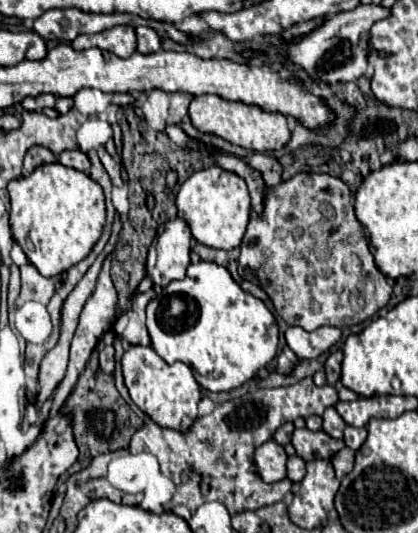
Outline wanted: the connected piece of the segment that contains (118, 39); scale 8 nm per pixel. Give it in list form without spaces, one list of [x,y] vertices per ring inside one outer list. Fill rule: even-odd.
[[[118,25],[114,29],[106,29],[94,35],[78,35],[72,43],[72,49],[106,49],[118,57],[130,57],[136,51],[136,31],[130,25]]]

